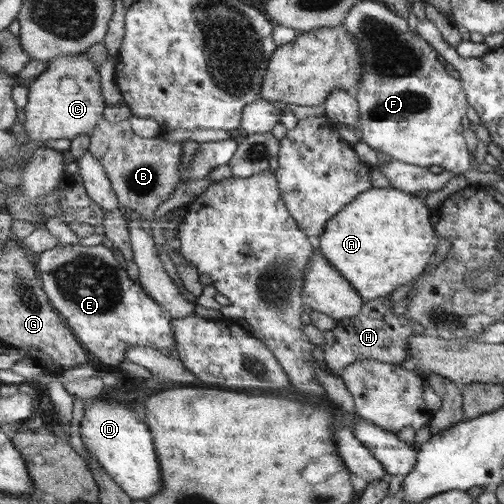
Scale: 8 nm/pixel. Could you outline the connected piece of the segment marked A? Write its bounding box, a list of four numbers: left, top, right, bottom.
[319,186,441,301]

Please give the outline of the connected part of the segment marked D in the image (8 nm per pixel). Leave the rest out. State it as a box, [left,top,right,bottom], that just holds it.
[80,399,164,501]

